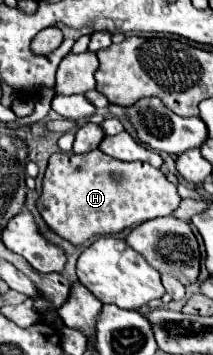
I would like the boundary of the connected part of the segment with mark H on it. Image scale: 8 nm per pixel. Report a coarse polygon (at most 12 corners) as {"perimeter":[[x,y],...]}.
{"perimeter":[[54,153],[36,201],[76,247],[172,215],[160,169]]}

